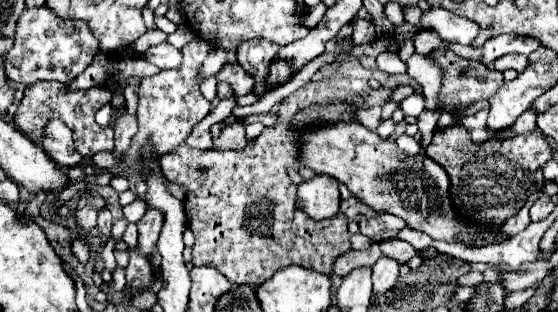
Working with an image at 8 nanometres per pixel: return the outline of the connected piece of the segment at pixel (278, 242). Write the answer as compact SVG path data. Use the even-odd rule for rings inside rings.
M331 102L331 104L325 104L325 106L309 106L309 108L305 108L305 110L301 110L301 112L297 112L297 116L293 116L293 120L289 120L289 122L277 122L275 126L267 126L257 138L253 138L253 140L249 140L247 142L247 146L241 150L241 152L237 152L237 150L227 150L227 152L217 152L217 150L207 150L207 152L197 152L197 150L193 150L193 148L189 148L187 144L183 144L181 148L177 148L175 152L171 152L169 156L163 156L161 158L161 170L163 170L163 176L167 178L167 180L171 180L171 182L179 182L179 184L183 184L185 188L187 188L187 194L185 194L185 214L187 214L187 222L189 222L189 228L191 228L191 232L195 234L195 244L193 244L193 266L213 266L213 268L217 268L229 282L233 282L233 284L249 284L249 286L261 286L265 280L269 280L275 272L279 272L279 270L283 270L283 268L287 268L287 266L291 266L291 264L301 264L301 266L305 266L305 268L311 268L311 270L315 270L315 272L321 272L321 274L331 274L331 268L333 268L333 262L335 262L335 258L339 256L339 254L343 254L343 252L347 252L349 248L351 248L351 244L349 244L349 230L347 230L347 218L339 212L335 218L331 218L331 220L321 220L321 222L317 222L317 220L313 220L313 218L309 218L301 208L297 208L297 198L295 198L295 194L297 194L297 184L293 184L291 182L291 178L289 178L289 170L293 168L293 170L299 170L303 164L301 164L301 136L307 132L307 130L311 130L311 128L321 128L321 126L325 126L325 124L337 124L337 122L349 122L349 120L353 120L353 114L357 112L359 108L355 106L355 104L349 104L349 102ZM197 166L203 166L205 168L205 174L201 174L201 176L197 176Z

